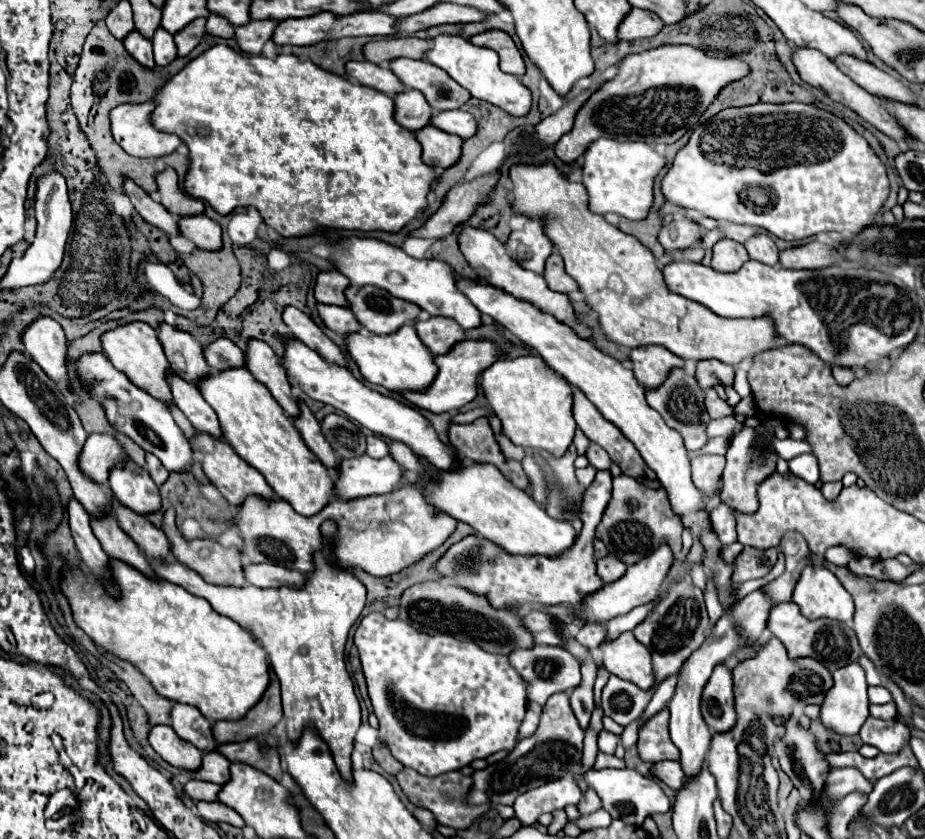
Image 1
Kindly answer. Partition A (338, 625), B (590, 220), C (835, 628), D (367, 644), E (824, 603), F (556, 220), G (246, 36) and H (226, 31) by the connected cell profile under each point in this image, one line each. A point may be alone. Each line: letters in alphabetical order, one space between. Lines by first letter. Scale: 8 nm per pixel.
A
B F
C
D
E
G
H

